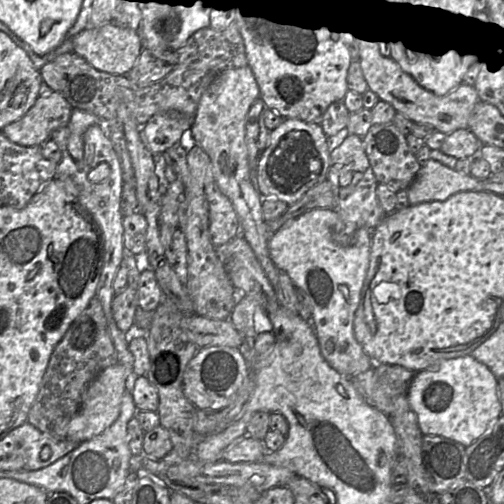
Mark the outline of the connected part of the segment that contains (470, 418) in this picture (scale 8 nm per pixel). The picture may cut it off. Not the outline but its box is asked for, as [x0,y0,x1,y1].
[408,354,502,447]

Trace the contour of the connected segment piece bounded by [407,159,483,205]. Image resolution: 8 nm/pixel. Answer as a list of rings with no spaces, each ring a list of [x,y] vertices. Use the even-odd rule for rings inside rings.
[[[429,159],[421,166],[407,190],[409,203],[417,205],[445,201],[455,194],[474,191],[479,180],[483,179],[461,174],[436,160]]]

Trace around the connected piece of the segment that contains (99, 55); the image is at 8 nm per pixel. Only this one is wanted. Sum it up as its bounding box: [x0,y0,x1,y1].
[73,24,143,75]

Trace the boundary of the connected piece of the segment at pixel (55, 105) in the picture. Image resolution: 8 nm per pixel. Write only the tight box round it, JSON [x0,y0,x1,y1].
[1,92,73,146]

